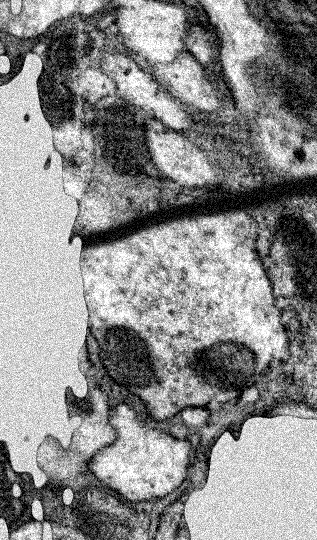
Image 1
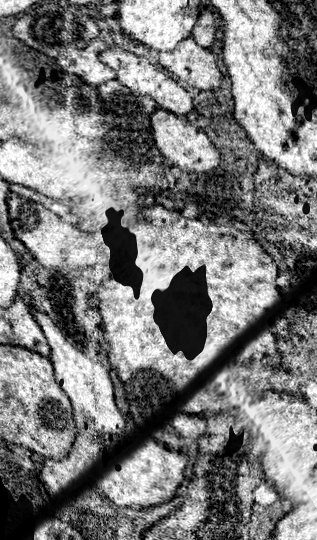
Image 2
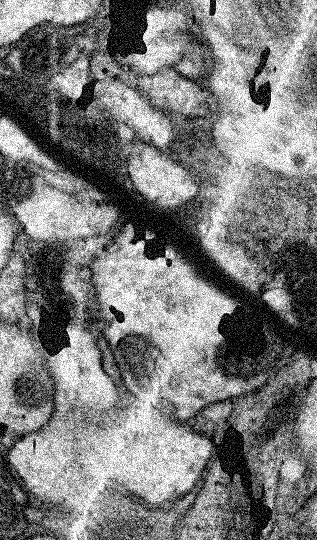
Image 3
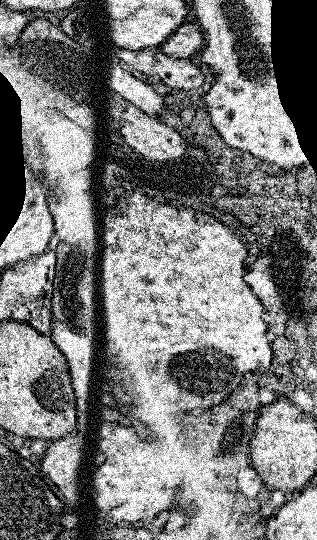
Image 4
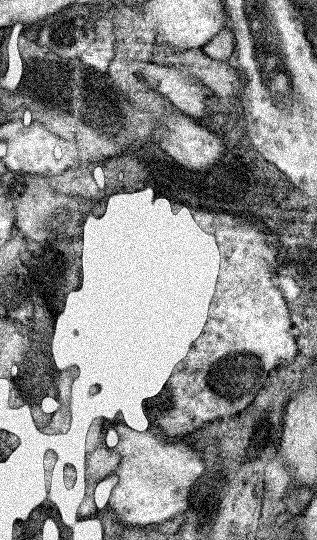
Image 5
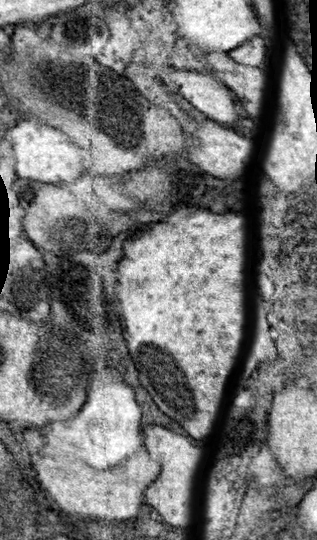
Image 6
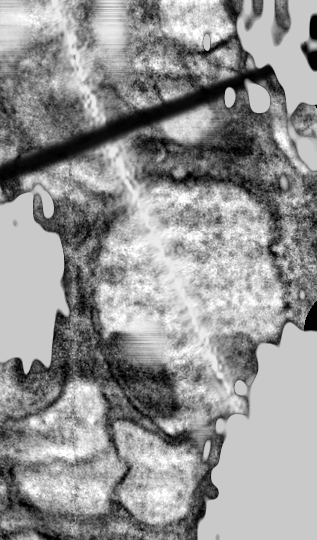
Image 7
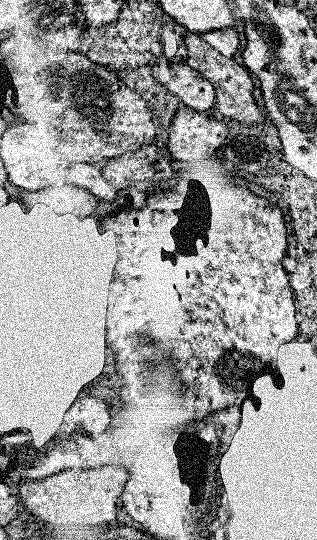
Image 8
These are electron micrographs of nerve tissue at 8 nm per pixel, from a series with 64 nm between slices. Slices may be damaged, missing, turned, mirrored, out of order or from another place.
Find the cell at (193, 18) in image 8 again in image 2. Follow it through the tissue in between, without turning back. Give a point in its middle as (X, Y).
(165, 19)

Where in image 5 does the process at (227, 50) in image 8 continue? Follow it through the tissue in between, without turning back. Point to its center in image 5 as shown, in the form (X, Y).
(222, 47)

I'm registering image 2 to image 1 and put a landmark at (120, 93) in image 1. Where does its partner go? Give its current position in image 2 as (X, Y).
(120, 85)

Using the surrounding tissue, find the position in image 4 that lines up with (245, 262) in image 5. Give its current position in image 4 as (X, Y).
(211, 258)

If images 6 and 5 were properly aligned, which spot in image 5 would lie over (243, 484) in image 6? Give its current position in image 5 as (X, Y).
(262, 487)

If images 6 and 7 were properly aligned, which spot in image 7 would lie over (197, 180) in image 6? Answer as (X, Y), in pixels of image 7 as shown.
(158, 145)

